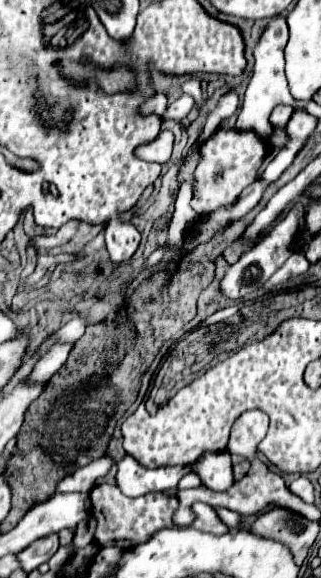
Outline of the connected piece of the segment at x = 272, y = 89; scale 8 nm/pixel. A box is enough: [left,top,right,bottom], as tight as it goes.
[234,18,300,132]

